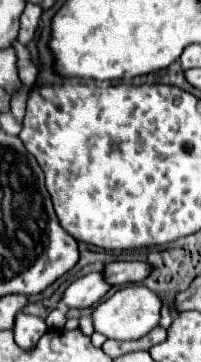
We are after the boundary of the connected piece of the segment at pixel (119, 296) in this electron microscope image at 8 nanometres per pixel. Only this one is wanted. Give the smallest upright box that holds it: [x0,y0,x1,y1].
[92,283,162,341]

